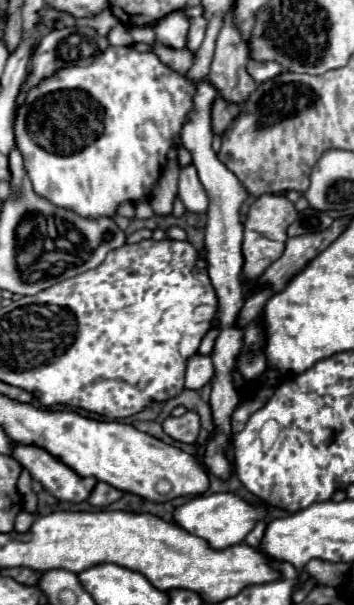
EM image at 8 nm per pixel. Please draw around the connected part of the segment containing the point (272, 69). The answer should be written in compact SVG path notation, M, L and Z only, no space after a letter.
M250 59L248 61L248 73L256 79L256 83L264 83L280 73L284 73L284 67L276 61L270 61L270 63L262 63L262 61L254 61Z

